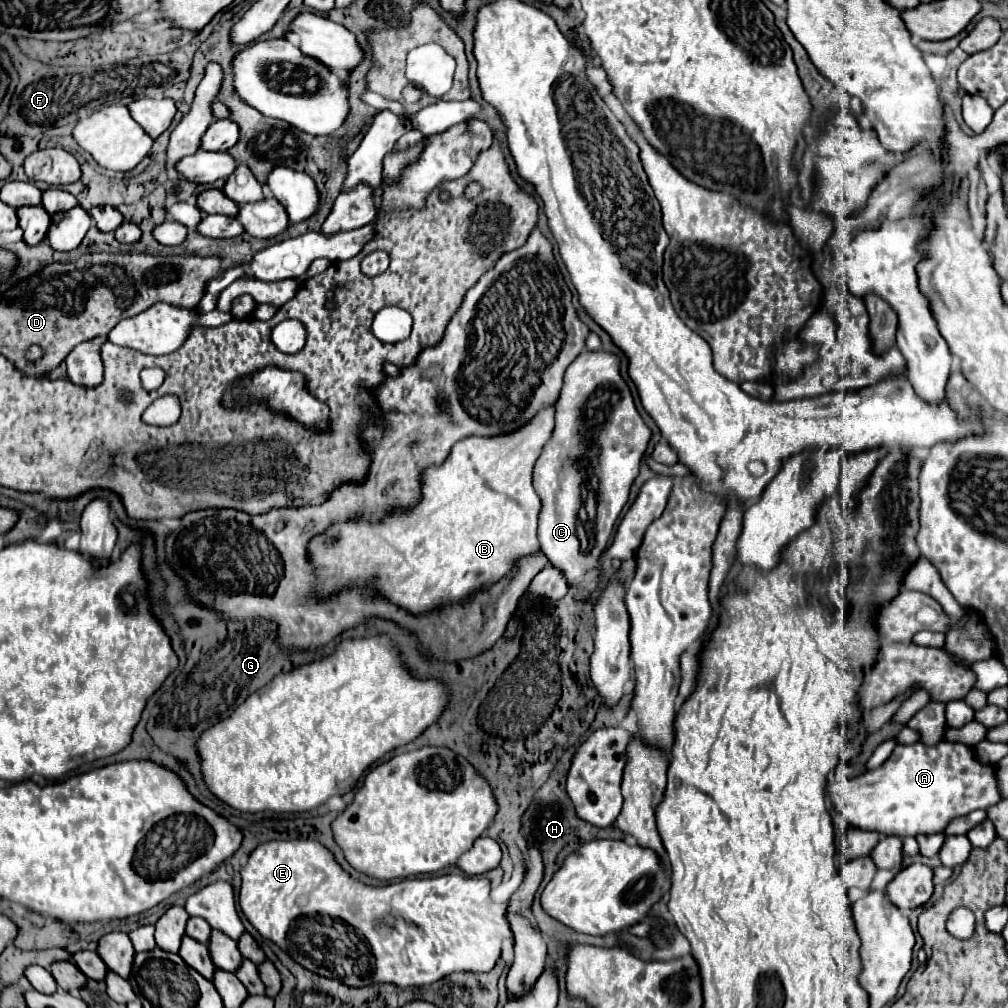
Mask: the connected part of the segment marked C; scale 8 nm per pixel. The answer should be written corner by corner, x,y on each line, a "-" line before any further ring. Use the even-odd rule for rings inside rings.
584,350
578,354
578,358
568,366
564,374
564,386
556,404
554,436
544,446
544,452
534,468
534,488
542,498
538,540
544,556
564,574
570,590
574,590
572,596
578,602
588,602
588,598
592,598
592,594
600,588
600,556
606,550
612,526
628,500
630,486
638,476
640,460
648,446
648,440
650,428
638,414
632,392
620,376
620,358
604,350

